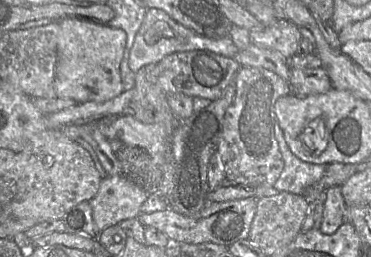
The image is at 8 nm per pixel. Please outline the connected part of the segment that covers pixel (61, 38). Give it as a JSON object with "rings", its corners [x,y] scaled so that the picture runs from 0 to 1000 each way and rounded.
{"rings":[[[205,70],[164,74],[159,105],[146,304],[151,374],[197,385],[208,405],[280,397],[321,374],[334,354],[323,249],[342,163],[340,125],[288,93]]]}

